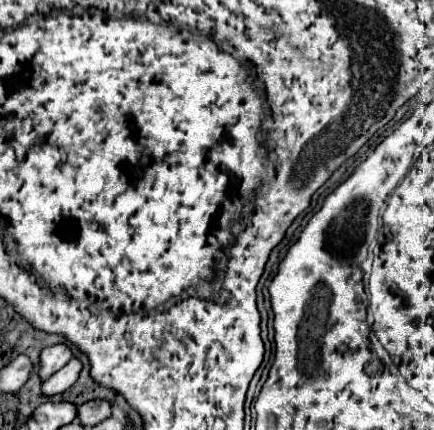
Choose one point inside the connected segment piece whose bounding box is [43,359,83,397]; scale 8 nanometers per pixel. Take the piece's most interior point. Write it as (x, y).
(59, 383)

